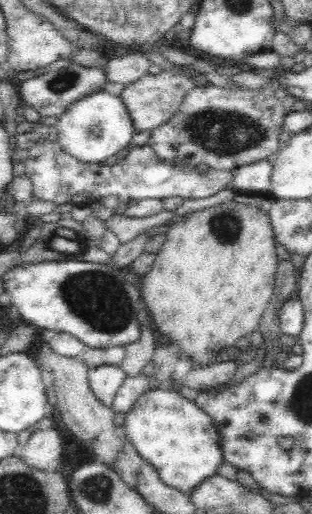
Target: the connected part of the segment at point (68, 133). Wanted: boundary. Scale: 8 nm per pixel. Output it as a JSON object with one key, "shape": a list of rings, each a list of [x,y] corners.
{"shape":[[[106,91],[86,95],[72,103],[67,111],[58,117],[56,127],[59,145],[72,157],[83,163],[98,163],[117,155],[127,147],[134,133],[132,119],[122,99]]]}

